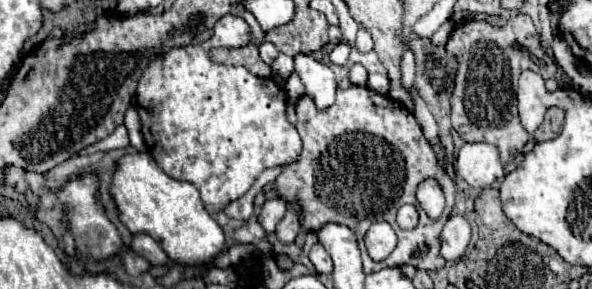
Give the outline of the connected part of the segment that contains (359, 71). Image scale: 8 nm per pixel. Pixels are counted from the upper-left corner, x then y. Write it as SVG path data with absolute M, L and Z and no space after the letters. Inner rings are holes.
M355 64L349 70L349 82L355 86L365 86L367 84L367 70L361 64Z

